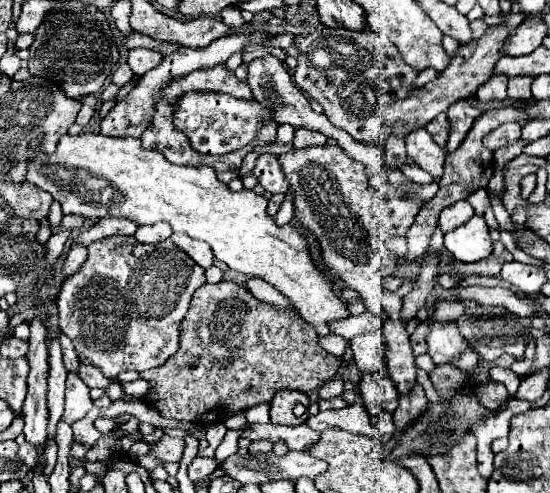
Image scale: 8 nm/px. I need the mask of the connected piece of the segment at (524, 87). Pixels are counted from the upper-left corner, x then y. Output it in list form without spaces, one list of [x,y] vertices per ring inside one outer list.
[[[512,77],[508,81],[508,99],[514,99],[514,101],[526,101],[532,97],[530,93],[530,83],[532,83],[534,77]]]

